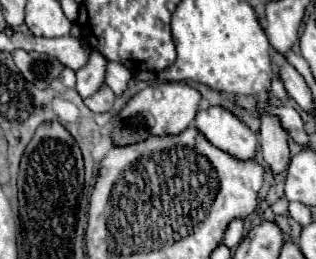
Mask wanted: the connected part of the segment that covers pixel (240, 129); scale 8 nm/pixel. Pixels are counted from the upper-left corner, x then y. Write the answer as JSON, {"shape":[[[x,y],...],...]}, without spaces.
{"shape":[[[214,105],[198,111],[194,119],[194,127],[200,133],[204,133],[204,137],[212,145],[224,149],[226,153],[238,159],[252,159],[256,153],[256,145],[258,145],[256,133],[222,105]]]}

